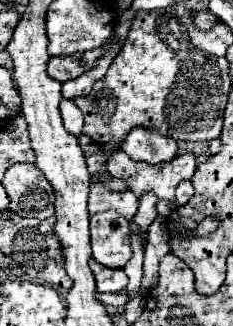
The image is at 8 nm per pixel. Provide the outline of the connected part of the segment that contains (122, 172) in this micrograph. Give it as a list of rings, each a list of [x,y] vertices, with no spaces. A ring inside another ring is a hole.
[[[122,149],[114,151],[110,157],[110,173],[128,181],[130,189],[136,195],[146,191],[156,193],[160,199],[174,203],[174,189],[182,179],[190,179],[196,171],[194,153],[176,155],[172,161],[148,165],[142,161],[130,159]]]

